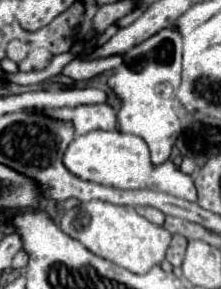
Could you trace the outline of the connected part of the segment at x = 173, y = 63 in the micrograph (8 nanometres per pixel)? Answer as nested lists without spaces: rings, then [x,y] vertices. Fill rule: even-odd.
[[[176,26],[164,28],[148,40],[140,42],[128,50],[122,58],[124,62],[112,72],[108,86],[120,100],[118,108],[118,130],[124,134],[140,136],[152,156],[152,164],[164,164],[170,160],[174,142],[180,134],[180,120],[172,110],[172,96],[176,86],[180,86],[182,72],[182,34]]]

